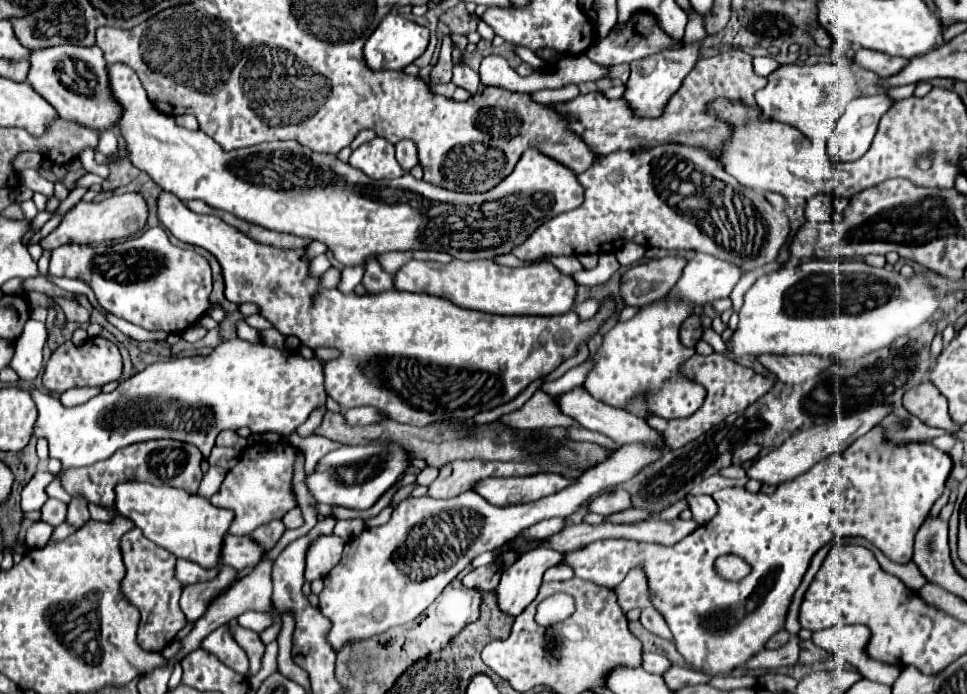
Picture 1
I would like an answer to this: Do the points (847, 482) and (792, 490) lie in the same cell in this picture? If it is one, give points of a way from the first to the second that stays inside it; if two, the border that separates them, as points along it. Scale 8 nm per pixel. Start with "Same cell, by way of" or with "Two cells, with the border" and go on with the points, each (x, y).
Same cell, by way of (830, 499), (819, 505)

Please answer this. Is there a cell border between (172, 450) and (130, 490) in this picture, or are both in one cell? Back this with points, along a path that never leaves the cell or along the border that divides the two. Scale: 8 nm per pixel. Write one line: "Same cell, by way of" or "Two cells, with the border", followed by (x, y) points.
Two cells, with the border (114, 508), (116, 486), (119, 483), (124, 483), (126, 480), (152, 483), (156, 486), (168, 485), (184, 489), (187, 493), (197, 494)

